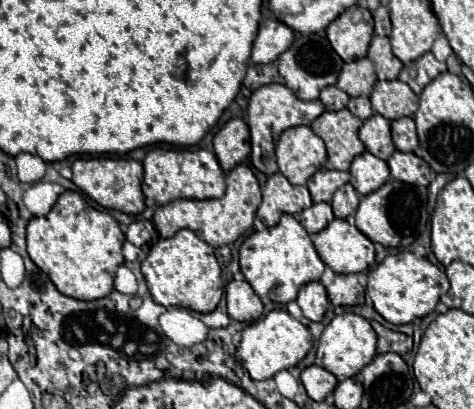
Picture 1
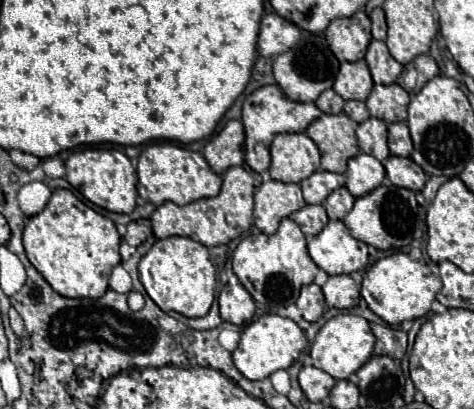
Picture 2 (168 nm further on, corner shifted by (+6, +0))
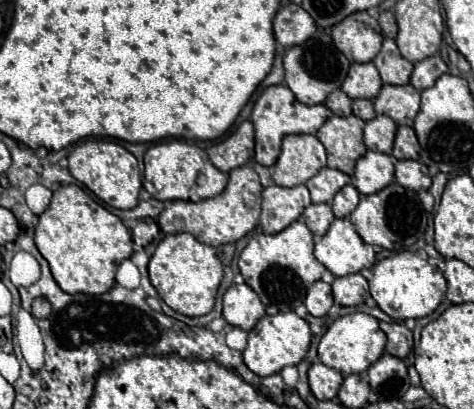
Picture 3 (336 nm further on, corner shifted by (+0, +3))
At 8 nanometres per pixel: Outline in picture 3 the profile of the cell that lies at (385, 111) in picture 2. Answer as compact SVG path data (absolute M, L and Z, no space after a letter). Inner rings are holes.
M385 85L373 105L379 115L391 117L397 125L413 127L413 119L419 111L419 99L421 95L413 85Z

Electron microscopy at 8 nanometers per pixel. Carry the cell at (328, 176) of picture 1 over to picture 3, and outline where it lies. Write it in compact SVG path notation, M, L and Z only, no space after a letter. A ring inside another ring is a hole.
M323 167L315 177L311 177L305 185L311 191L311 201L313 203L331 203L335 193L351 181L349 175L337 169Z

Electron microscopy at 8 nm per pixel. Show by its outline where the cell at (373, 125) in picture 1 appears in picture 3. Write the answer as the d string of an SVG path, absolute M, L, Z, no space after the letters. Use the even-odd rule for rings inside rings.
M377 115L375 119L367 121L365 123L365 145L367 145L367 149L391 155L395 131L397 131L397 125L387 115Z

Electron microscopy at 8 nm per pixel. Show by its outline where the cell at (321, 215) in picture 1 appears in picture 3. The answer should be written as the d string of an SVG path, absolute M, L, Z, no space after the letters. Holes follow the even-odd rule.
M311 203L311 205L303 211L301 219L303 219L305 225L313 231L313 235L323 235L323 233L329 229L329 225L335 221L335 215L333 215L333 211L331 211L331 205L327 205L327 203L321 203L321 205Z

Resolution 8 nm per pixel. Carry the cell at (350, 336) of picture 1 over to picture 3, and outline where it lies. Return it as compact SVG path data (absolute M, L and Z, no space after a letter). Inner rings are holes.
M351 313L343 315L327 329L327 333L319 341L319 359L327 367L337 369L343 377L351 373L363 373L367 371L385 351L387 337L379 329L379 321L365 313Z

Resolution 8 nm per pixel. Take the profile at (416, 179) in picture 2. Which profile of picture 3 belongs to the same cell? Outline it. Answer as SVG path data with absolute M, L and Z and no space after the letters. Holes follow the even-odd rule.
M397 161L395 179L399 185L411 191L421 191L431 187L431 177L427 173L427 167L419 161Z

